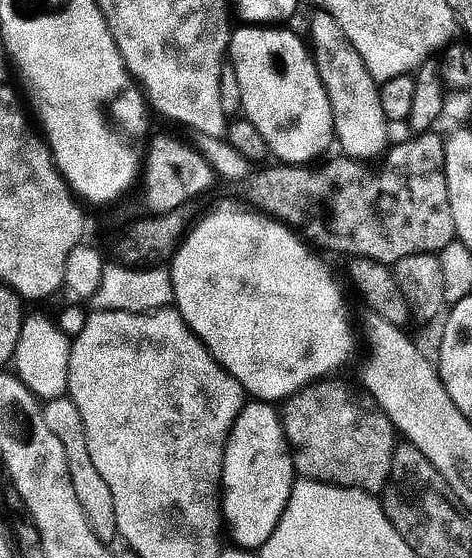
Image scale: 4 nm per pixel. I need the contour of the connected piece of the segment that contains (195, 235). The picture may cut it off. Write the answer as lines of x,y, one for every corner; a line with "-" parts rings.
219,203
187,232
169,263
173,303
185,325
189,325
189,329
202,341
205,349
209,349
211,356
243,386
243,390
252,400
279,405
298,391
320,382
324,377
338,376
335,374
350,361
351,354
355,351
355,331
351,328
351,315
347,312
347,299
343,296
343,287
335,280
334,273
314,255
316,252
312,244
278,219
247,207
238,207
235,203

